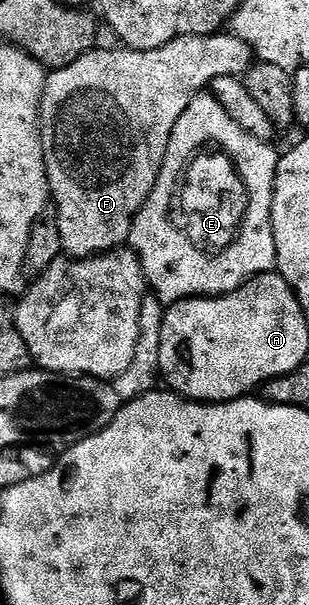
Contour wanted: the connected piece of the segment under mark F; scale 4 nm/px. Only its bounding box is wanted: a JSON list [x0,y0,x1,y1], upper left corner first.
[39,31,253,258]

